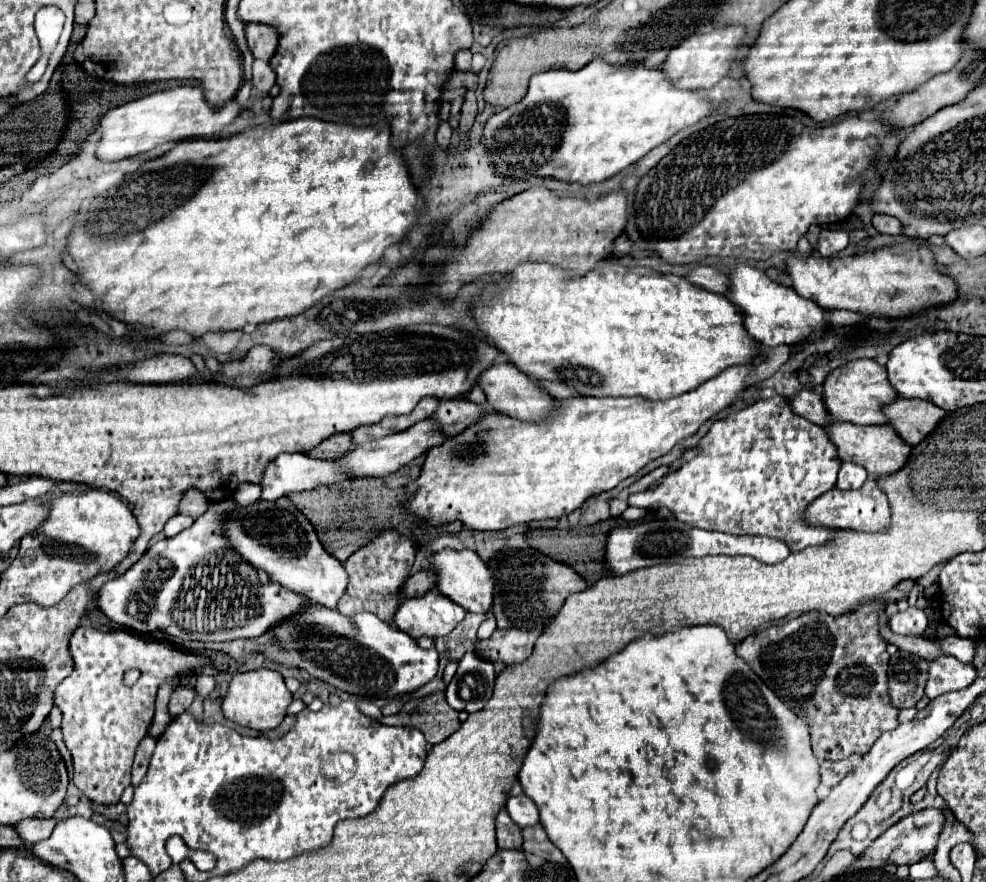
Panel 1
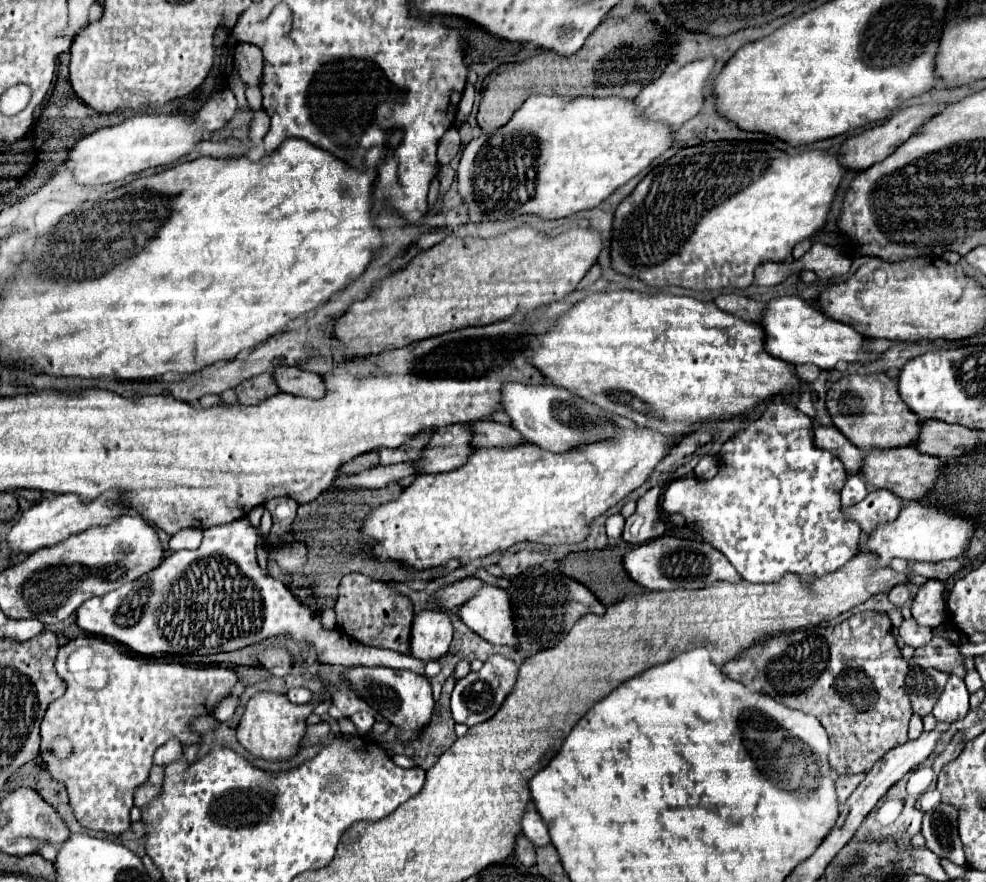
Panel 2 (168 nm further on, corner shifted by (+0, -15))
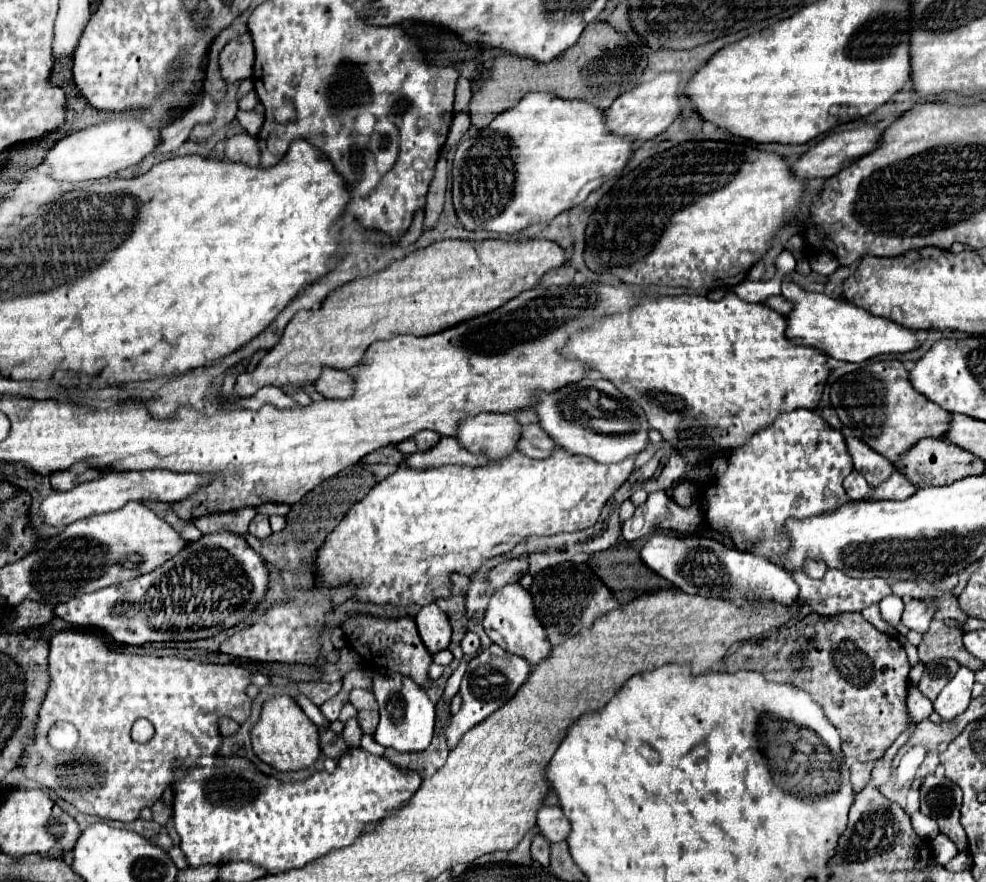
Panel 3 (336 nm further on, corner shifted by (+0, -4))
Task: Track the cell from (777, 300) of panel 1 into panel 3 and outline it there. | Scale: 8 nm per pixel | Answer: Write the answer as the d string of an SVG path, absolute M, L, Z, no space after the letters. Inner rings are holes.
M784 277L782 295L794 303L794 311L786 317L788 319L786 337L792 343L816 347L834 359L862 363L876 355L908 353L908 351L914 351L920 347L920 341L916 339L914 331L910 331L902 325L896 325L894 321L888 321L884 317L876 317L850 301L844 301L844 299L836 301L822 293L804 291L790 277Z

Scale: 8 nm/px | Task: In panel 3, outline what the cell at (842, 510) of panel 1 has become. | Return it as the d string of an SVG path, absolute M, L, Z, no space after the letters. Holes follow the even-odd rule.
M894 471L888 481L884 481L880 487L872 489L870 499L906 499L914 491L916 491L916 487L900 471Z

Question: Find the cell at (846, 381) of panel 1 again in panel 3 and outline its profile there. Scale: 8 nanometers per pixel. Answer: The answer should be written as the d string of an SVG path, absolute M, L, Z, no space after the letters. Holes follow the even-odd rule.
M896 359L876 361L844 375L832 385L830 399L840 421L854 433L854 437L892 463L896 463L900 455L904 455L924 437L942 439L952 421L950 413L946 413L940 405L934 405L910 385L908 369Z

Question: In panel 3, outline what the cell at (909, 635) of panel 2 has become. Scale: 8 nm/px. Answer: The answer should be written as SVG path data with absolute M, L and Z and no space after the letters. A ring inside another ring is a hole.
M912 599L906 609L904 609L904 615L902 615L902 623L908 627L908 629L914 629L918 633L926 633L928 631L928 625L932 621L936 613L936 605L934 603L928 603L928 601L918 601L918 599Z

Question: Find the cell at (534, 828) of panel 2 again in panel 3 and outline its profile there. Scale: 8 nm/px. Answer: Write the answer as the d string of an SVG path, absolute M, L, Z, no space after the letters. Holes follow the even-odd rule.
M542 807L538 811L538 829L550 843L566 841L570 835L570 821L560 807Z

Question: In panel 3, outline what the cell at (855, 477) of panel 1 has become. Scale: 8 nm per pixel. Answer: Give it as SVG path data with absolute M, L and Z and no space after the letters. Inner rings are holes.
M852 471L844 479L844 489L846 489L846 495L850 499L866 499L870 495L870 491L872 491L872 487L868 485L868 481L858 471Z

